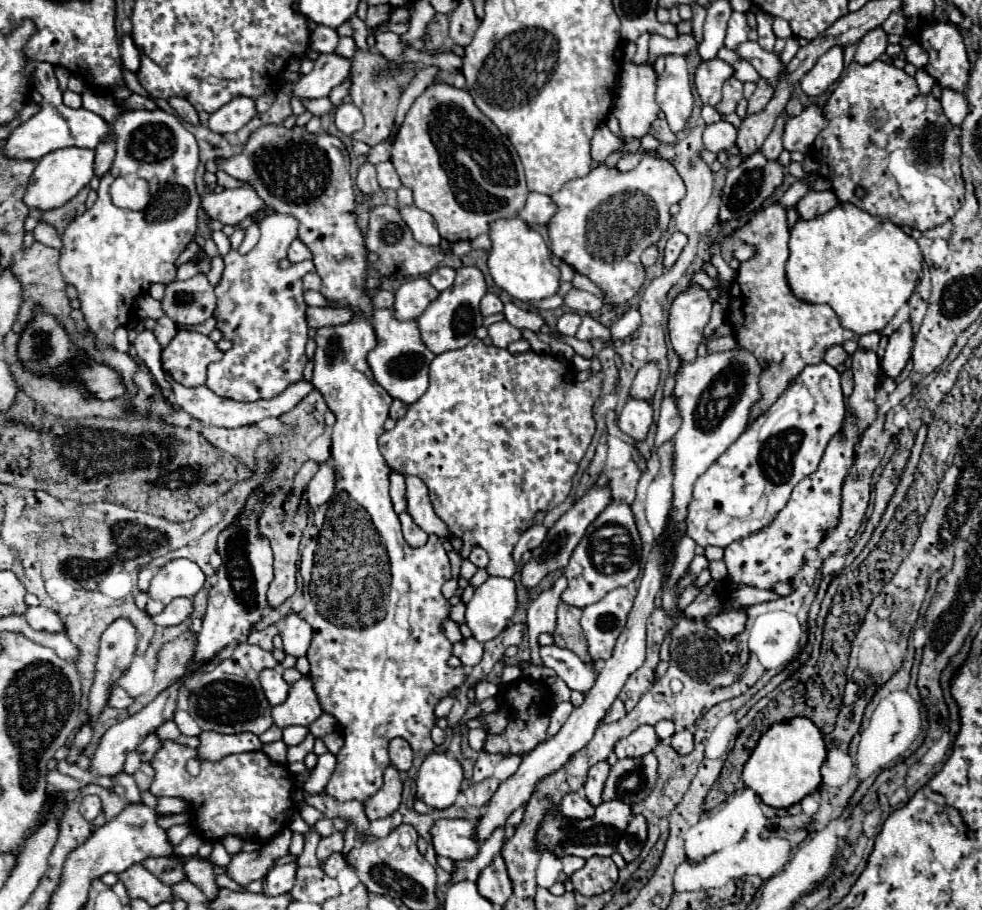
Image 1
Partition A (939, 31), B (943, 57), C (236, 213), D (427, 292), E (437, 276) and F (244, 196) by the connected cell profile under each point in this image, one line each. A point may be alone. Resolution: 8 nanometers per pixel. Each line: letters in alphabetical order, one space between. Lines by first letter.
A B
C F
D
E

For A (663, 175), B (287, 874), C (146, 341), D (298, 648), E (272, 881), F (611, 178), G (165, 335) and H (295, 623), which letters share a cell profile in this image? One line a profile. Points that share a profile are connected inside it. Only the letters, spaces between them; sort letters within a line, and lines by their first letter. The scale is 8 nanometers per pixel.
A F
B E
C
D H
G

